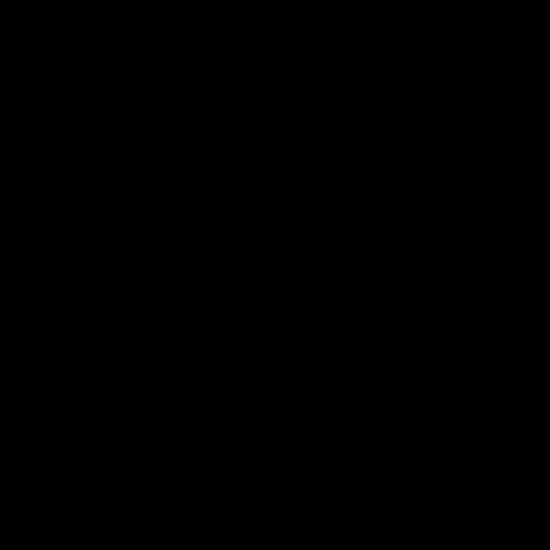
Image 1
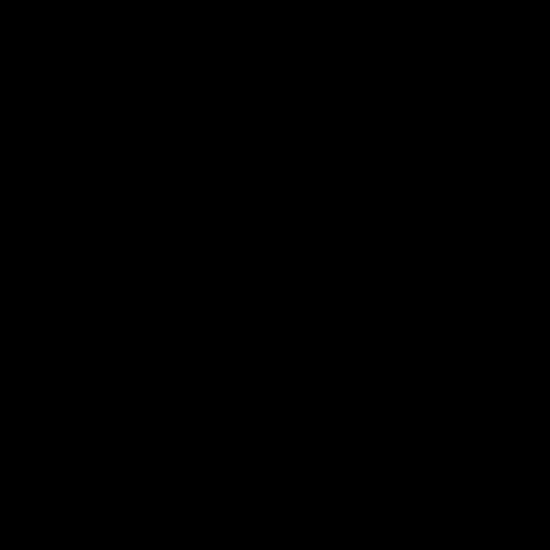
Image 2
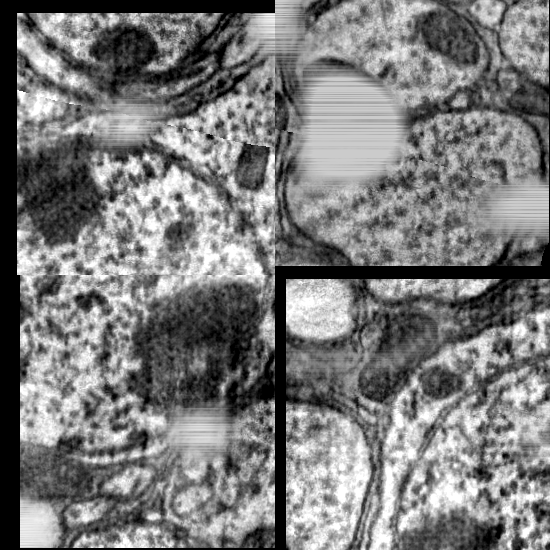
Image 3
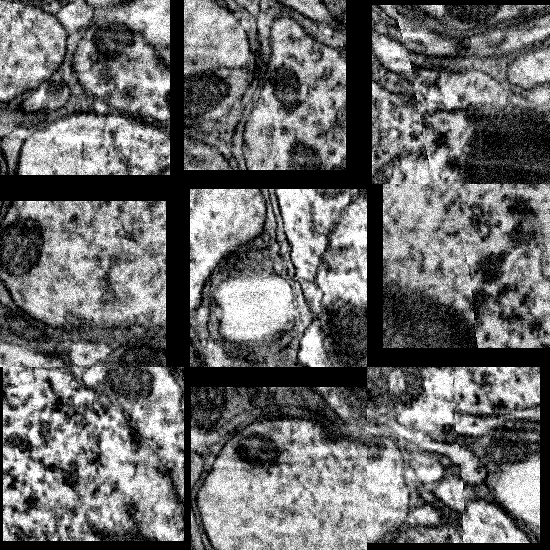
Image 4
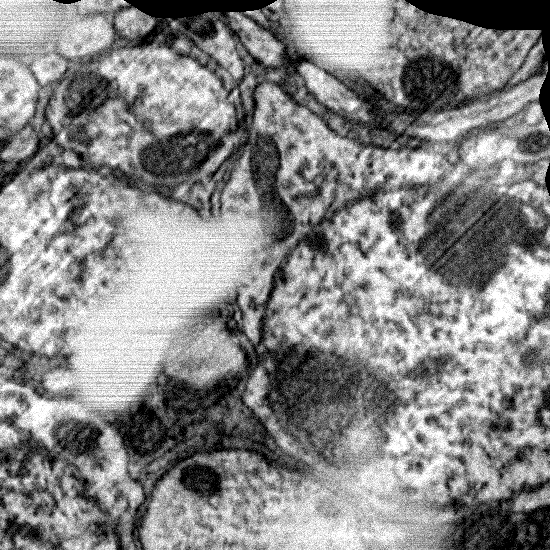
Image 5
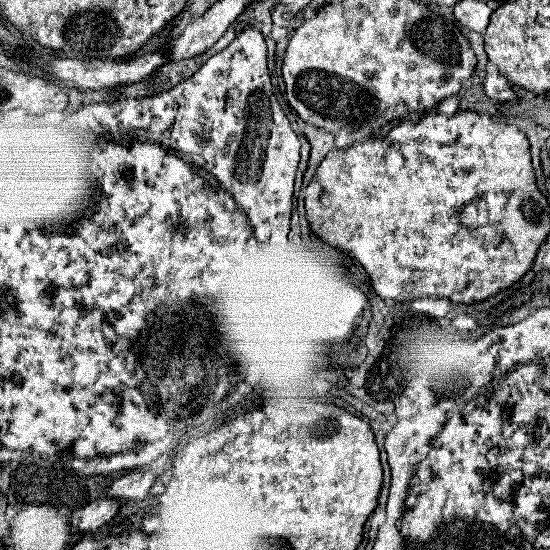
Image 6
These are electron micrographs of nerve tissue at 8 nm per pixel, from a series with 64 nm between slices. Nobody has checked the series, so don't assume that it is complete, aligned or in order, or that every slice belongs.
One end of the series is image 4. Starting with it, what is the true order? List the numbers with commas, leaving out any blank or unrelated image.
4, 5, 6, 3

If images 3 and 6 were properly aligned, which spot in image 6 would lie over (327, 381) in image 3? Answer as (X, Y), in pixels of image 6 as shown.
(333, 382)

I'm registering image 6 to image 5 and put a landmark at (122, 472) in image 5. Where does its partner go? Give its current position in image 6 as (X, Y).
(404, 418)

